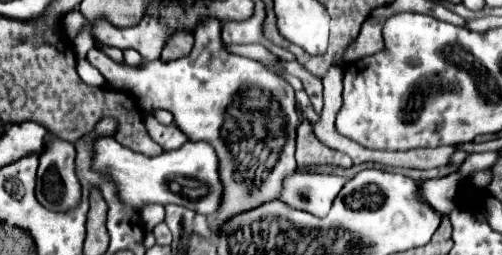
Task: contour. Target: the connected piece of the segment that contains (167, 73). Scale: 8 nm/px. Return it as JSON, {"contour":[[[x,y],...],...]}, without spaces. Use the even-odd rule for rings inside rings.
{"contour":[[[210,19],[206,25],[198,25],[194,49],[188,57],[170,63],[162,63],[160,59],[148,61],[142,67],[118,65],[96,47],[88,51],[88,61],[114,89],[128,89],[148,113],[154,109],[170,111],[174,123],[188,139],[208,141],[216,149],[224,197],[214,221],[210,219],[212,233],[236,213],[278,197],[284,177],[296,169],[294,149],[296,127],[300,125],[294,89],[260,63],[228,53],[220,33],[222,23]],[[268,107],[274,109],[276,115],[268,115]]]}

